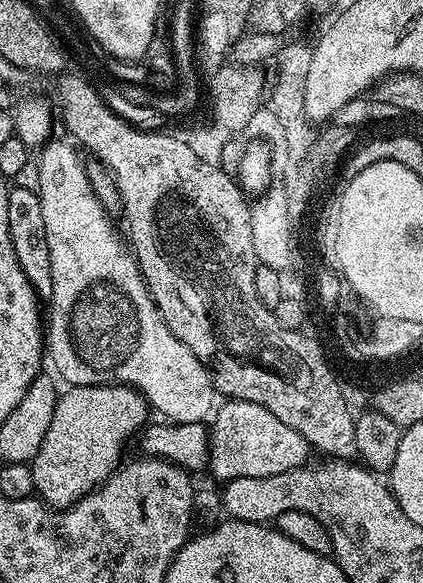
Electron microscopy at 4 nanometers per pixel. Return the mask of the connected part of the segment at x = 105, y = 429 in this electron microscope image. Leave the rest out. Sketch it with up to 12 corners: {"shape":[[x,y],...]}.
{"shape":[[72,386],[29,463],[66,510],[148,425],[132,386]]}

